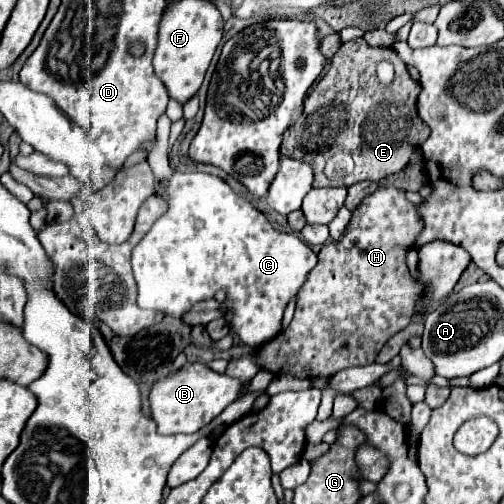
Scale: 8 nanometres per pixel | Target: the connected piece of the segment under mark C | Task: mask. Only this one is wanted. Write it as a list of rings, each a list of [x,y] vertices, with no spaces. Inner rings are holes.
[[[173,171],[171,177],[161,183],[161,189],[163,193],[159,195],[167,201],[167,211],[157,219],[157,227],[151,227],[131,253],[131,267],[139,289],[137,305],[181,319],[199,301],[213,299],[217,291],[225,291],[225,305],[233,315],[233,333],[253,349],[259,347],[259,343],[273,339],[277,335],[277,321],[281,321],[289,299],[297,295],[305,275],[317,265],[315,251],[297,235],[273,229],[259,209],[211,173]]]

